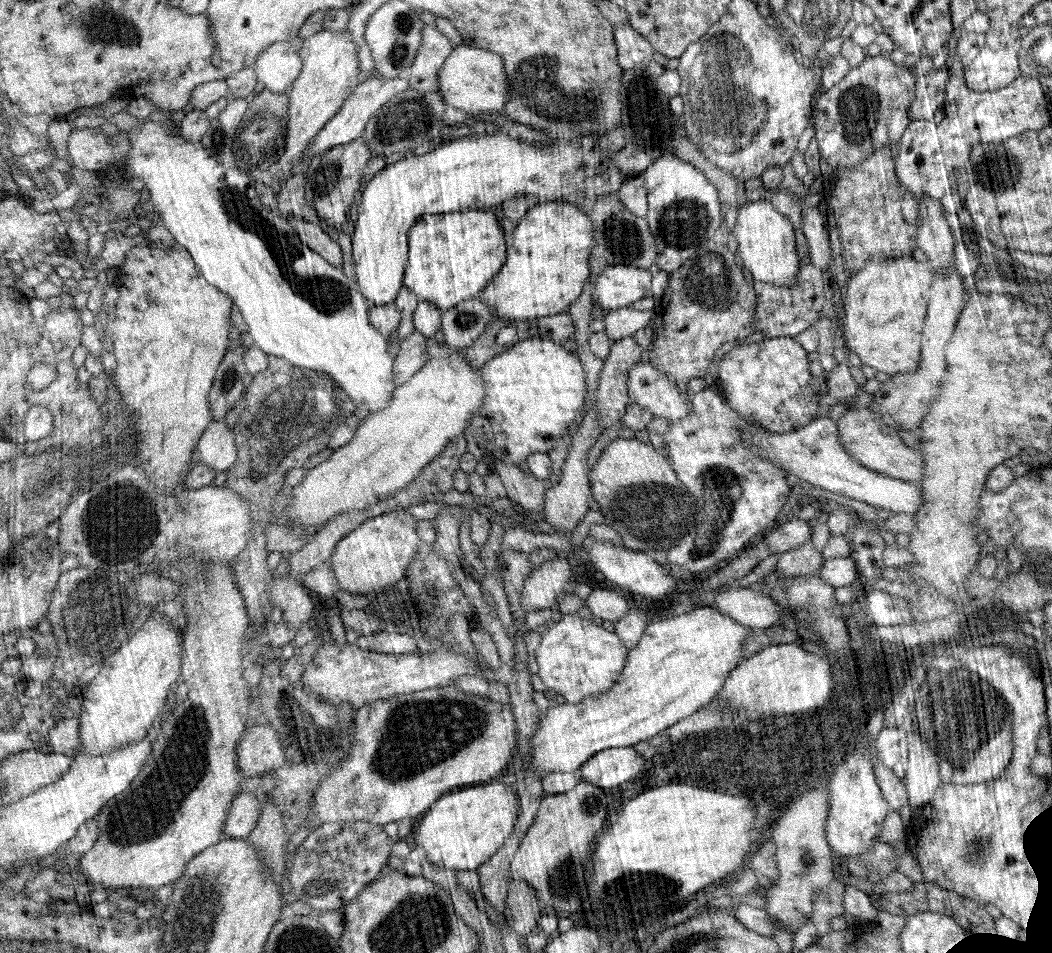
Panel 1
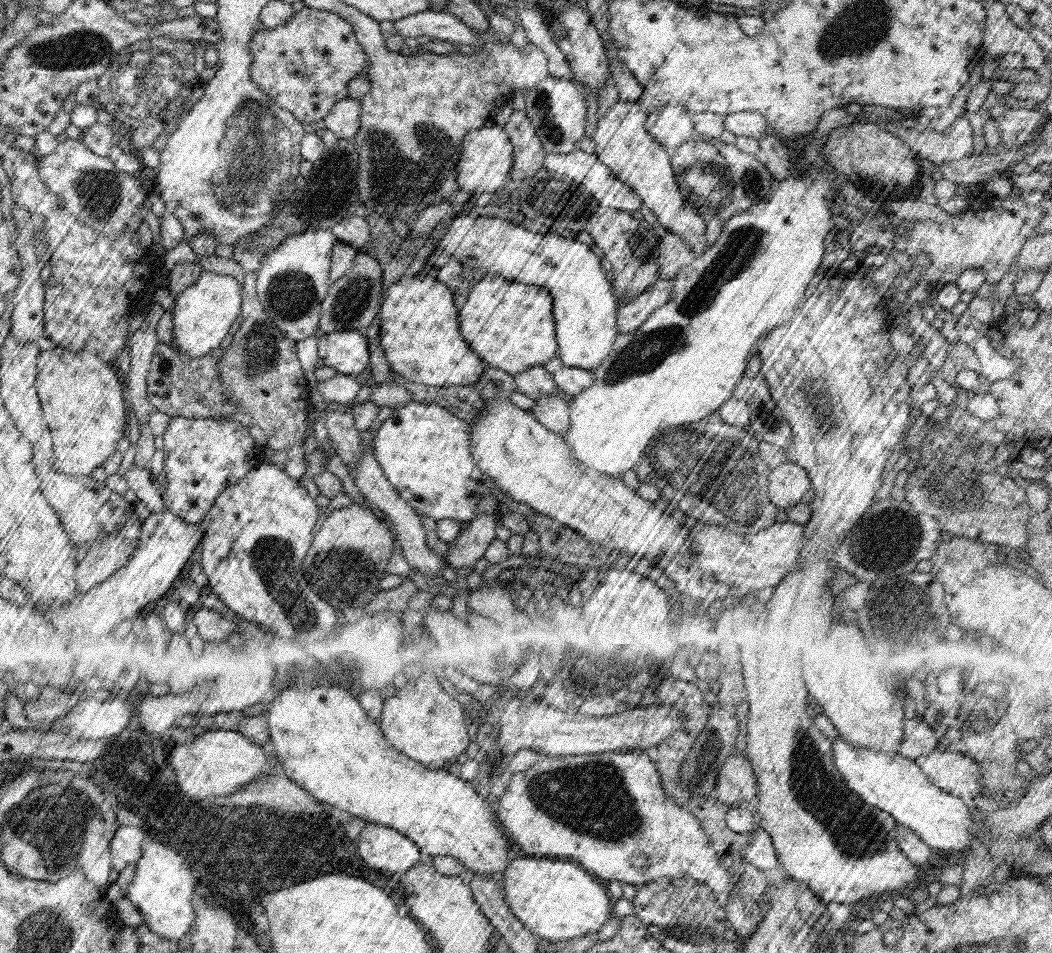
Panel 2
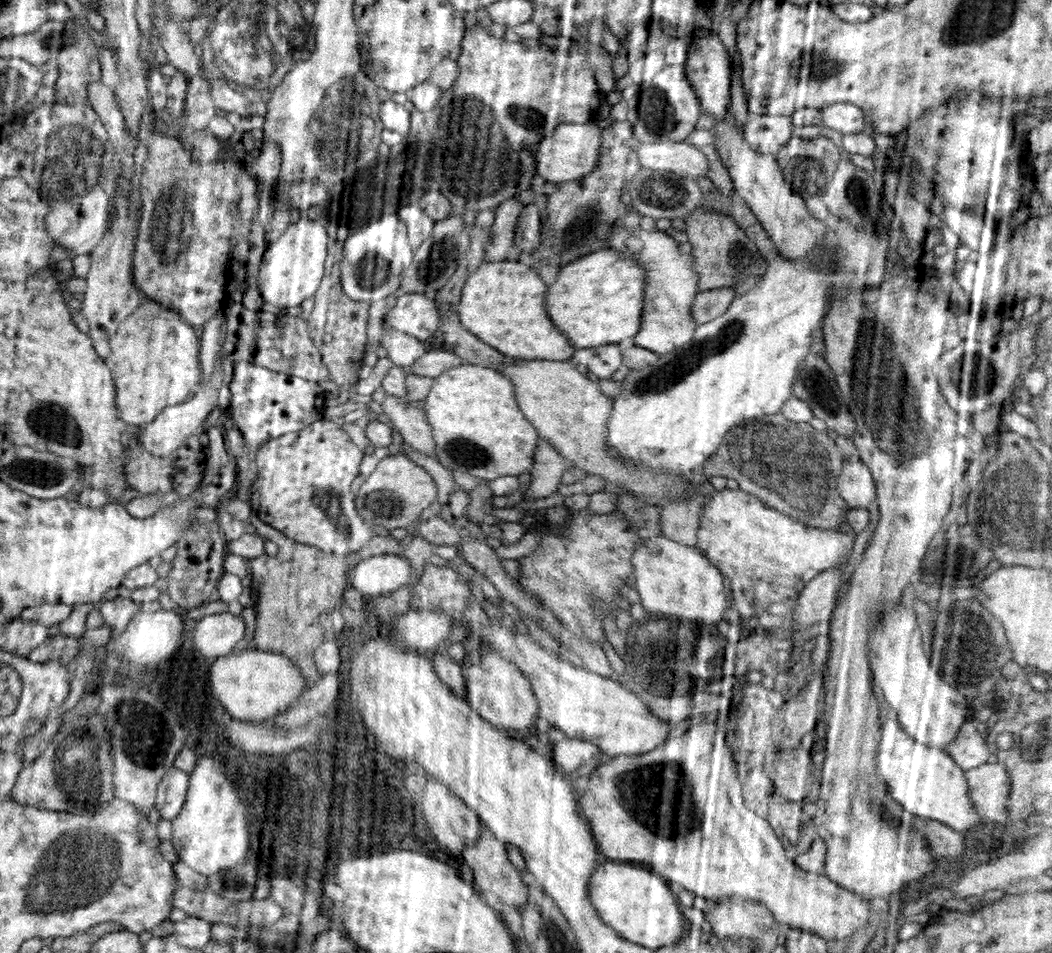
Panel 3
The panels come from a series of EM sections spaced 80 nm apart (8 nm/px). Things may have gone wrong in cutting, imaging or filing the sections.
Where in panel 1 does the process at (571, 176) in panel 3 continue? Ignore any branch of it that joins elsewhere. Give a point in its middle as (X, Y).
(474, 81)

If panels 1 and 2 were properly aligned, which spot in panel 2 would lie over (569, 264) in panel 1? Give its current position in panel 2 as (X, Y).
(395, 332)

